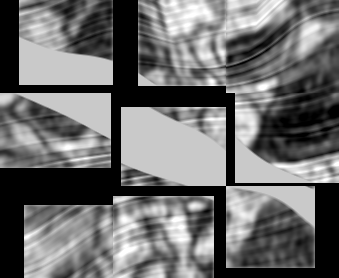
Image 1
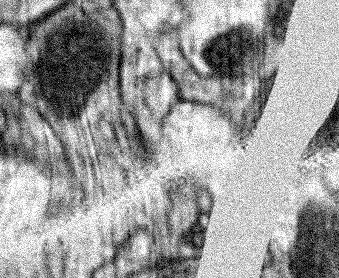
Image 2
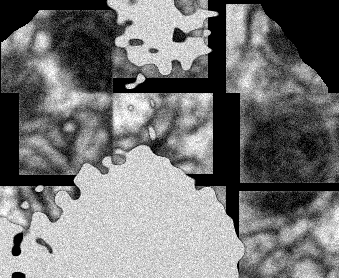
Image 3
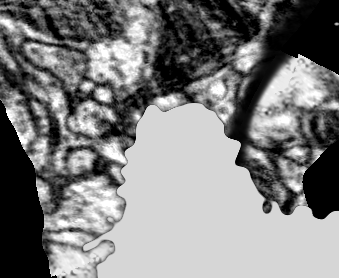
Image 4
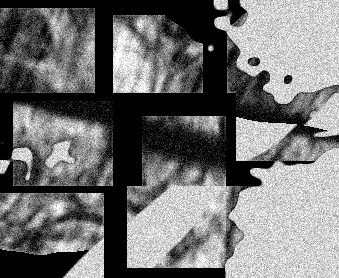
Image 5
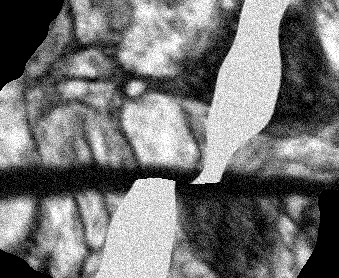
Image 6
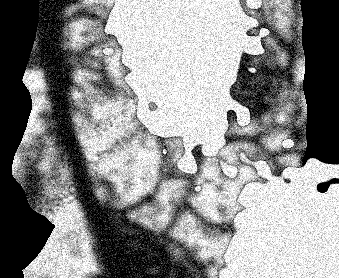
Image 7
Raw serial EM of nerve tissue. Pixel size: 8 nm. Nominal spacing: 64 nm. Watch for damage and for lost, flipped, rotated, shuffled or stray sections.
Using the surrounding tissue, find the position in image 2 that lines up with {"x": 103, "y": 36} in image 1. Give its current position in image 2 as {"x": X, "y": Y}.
{"x": 60, "y": 64}

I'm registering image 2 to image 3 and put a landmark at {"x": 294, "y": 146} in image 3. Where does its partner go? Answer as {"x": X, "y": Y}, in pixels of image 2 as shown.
{"x": 77, "y": 47}

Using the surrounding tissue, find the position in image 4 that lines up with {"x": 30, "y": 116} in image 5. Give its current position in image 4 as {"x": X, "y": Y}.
{"x": 146, "y": 24}

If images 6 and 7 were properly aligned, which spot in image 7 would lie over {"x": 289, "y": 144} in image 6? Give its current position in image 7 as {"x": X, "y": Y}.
{"x": 187, "y": 241}

